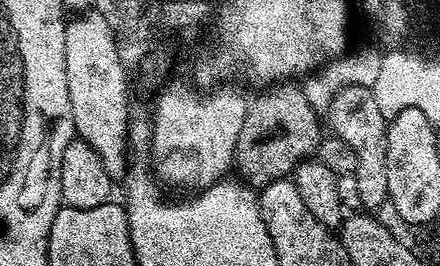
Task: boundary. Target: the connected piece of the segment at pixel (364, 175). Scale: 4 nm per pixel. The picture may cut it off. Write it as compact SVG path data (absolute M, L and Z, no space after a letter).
M352 86L337 92L328 113L333 137L344 140L358 159L353 176L360 191L360 204L370 212L378 212L388 202L388 168L386 167L386 128L388 119L380 113L376 96L370 88Z

